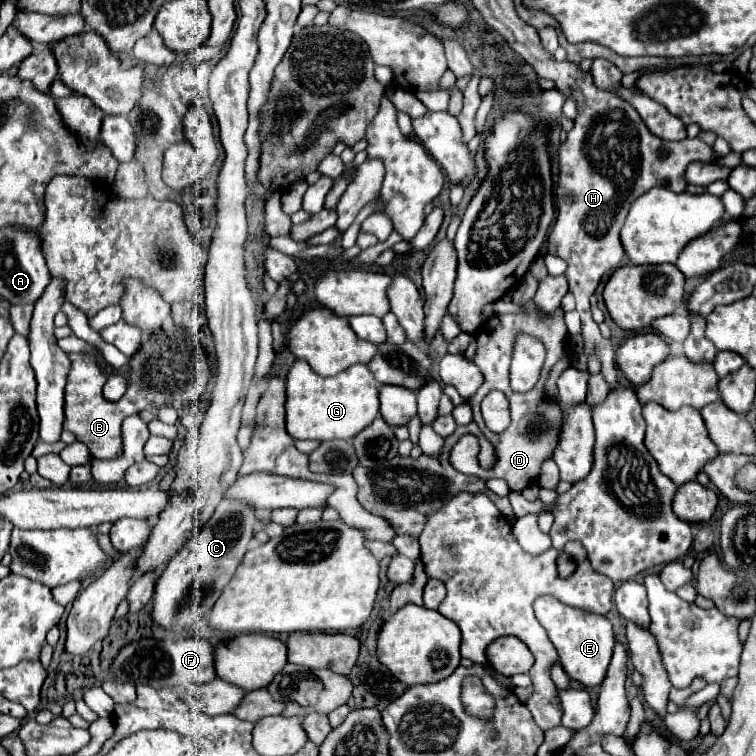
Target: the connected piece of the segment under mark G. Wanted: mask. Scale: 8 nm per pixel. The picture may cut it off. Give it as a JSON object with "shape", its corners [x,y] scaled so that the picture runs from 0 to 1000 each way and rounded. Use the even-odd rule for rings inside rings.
{"shape":[[[392,476],[384,484],[378,497],[378,569],[389,582],[463,582],[497,550],[500,513],[492,492],[481,481],[463,484],[439,500],[421,497],[402,476]]]}

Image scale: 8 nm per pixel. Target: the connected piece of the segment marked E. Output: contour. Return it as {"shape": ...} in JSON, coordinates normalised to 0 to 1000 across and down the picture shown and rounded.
{"shape":[[[730,788],[712,791],[706,796],[706,807],[709,807],[712,823],[720,828],[728,849],[733,852],[738,862],[738,876],[746,884],[746,889],[775,910],[794,907],[796,899],[802,897],[802,886],[804,886],[810,857],[812,857],[812,839],[810,839],[810,825],[804,823],[804,817],[762,807],[757,802],[738,796]]]}

